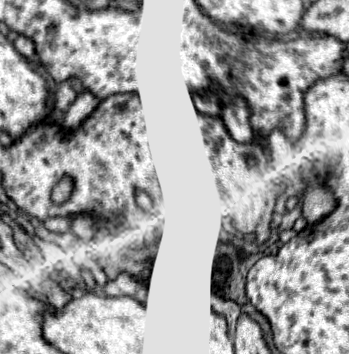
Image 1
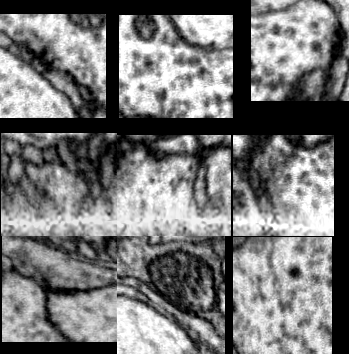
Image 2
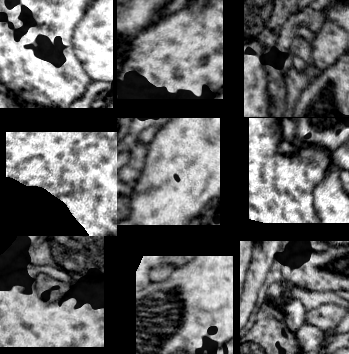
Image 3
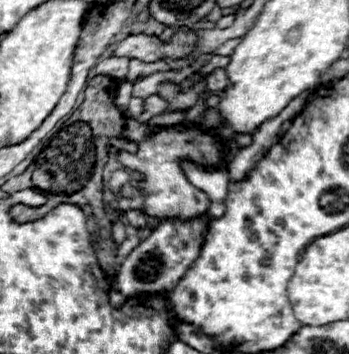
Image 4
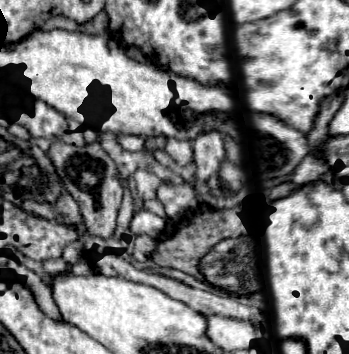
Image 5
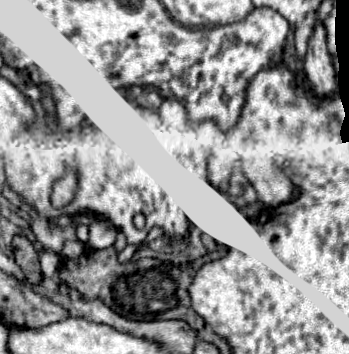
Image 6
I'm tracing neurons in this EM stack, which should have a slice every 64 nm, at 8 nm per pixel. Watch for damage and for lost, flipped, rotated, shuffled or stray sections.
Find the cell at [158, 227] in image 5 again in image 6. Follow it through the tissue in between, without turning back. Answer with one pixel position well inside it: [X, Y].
[104, 235]

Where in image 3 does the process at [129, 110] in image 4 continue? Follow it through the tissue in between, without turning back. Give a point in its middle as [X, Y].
[310, 338]

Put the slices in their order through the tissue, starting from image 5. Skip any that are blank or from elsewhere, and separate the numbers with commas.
5, 3, 4, 2, 6, 1

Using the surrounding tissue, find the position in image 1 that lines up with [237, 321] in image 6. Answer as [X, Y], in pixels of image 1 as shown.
[271, 303]

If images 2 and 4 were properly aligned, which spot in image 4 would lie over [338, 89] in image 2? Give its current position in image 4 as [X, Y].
[199, 347]

